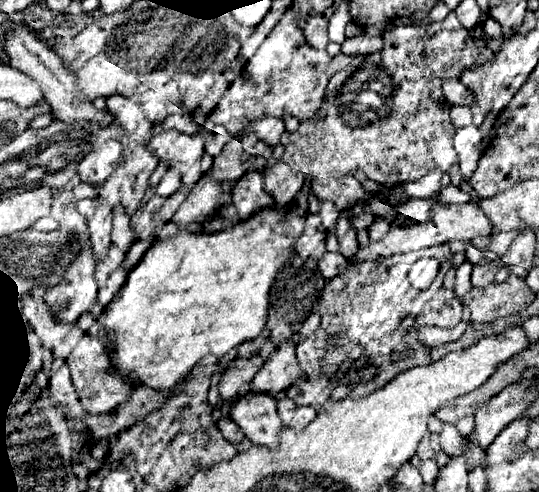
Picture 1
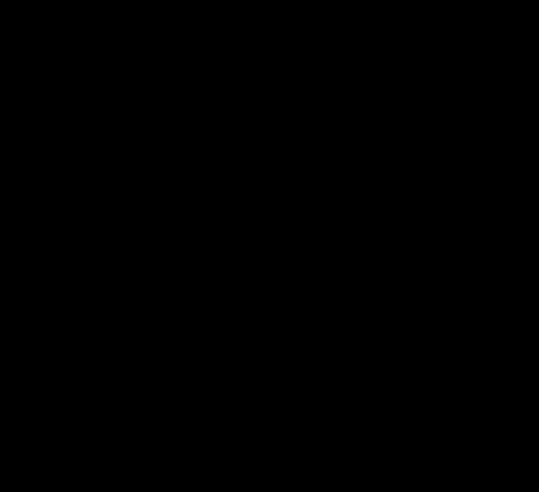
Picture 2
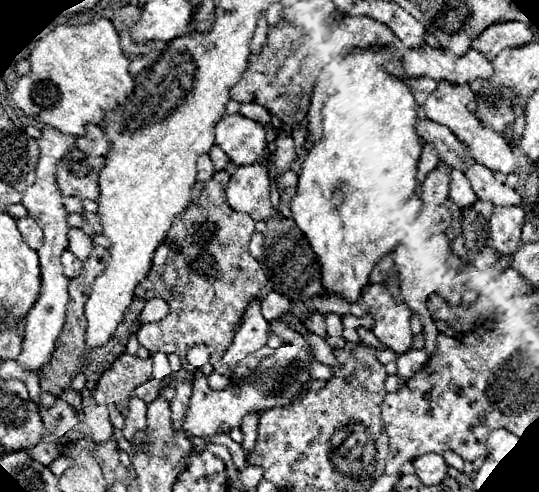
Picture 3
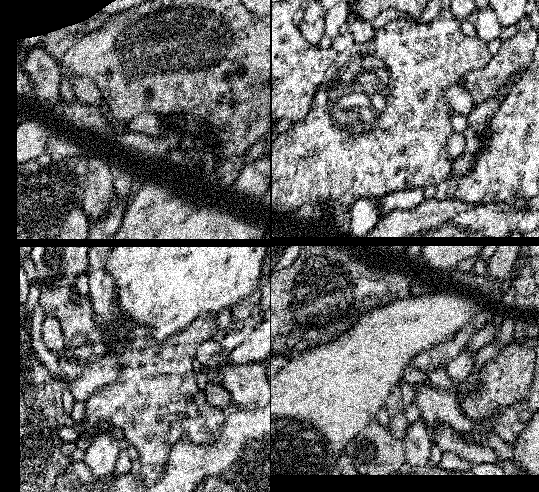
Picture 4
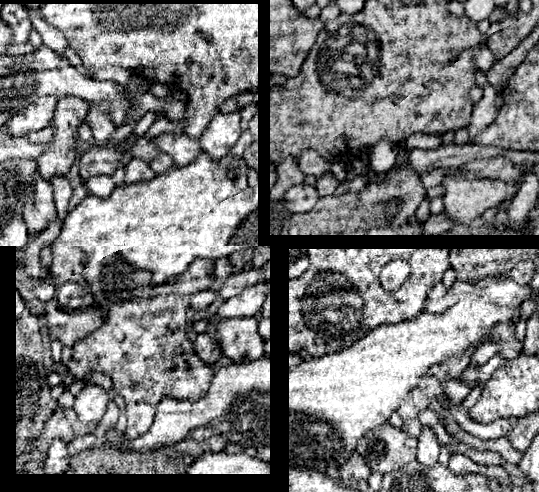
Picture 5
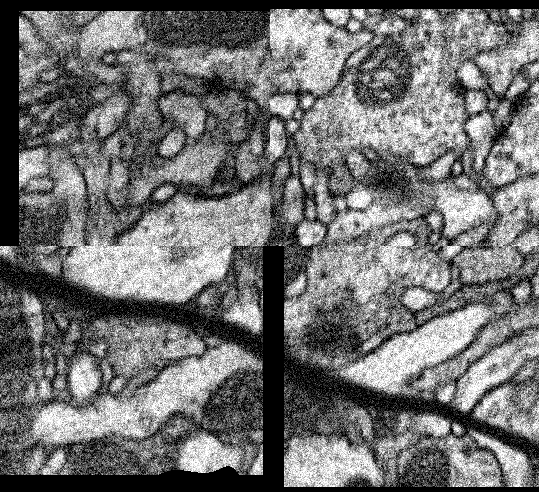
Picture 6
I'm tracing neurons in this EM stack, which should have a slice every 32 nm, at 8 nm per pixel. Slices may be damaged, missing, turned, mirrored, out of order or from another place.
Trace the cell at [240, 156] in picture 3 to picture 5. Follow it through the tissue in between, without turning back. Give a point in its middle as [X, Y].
[239, 341]

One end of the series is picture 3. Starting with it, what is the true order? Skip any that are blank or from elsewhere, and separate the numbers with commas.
3, 6, 1, 4, 5

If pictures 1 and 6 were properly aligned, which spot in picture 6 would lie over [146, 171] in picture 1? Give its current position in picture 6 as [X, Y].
[149, 131]

